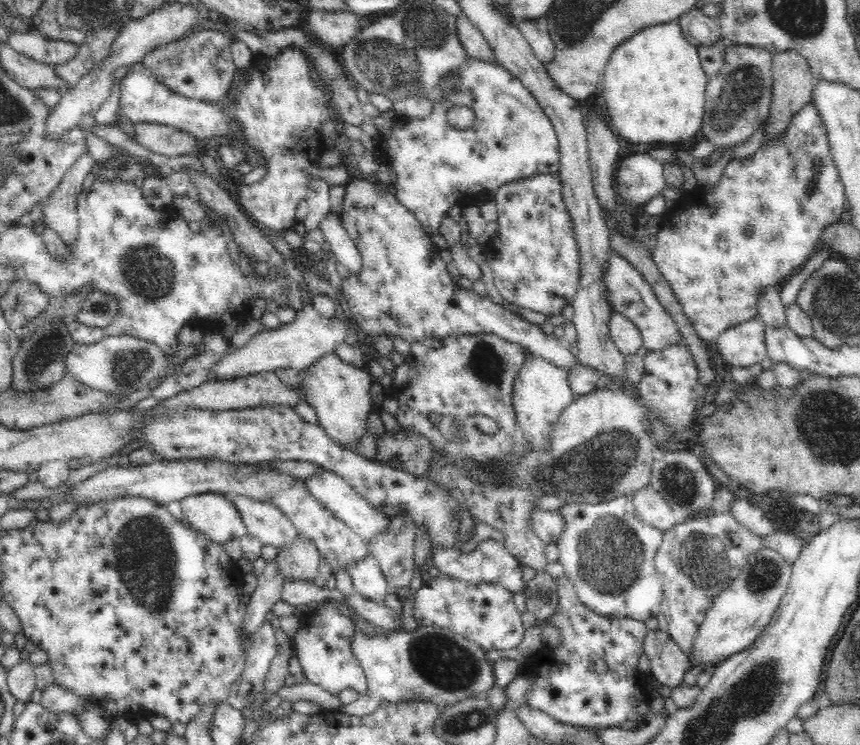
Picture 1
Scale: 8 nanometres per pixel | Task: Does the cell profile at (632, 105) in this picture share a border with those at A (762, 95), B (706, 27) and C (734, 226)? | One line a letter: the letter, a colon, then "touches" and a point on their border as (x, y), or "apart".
A: touches (703, 104)
B: touches (685, 36)
C: apart

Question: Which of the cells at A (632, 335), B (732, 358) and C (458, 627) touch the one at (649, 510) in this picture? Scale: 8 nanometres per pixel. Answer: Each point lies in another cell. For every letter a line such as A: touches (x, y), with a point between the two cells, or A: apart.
A: apart
B: apart
C: apart

